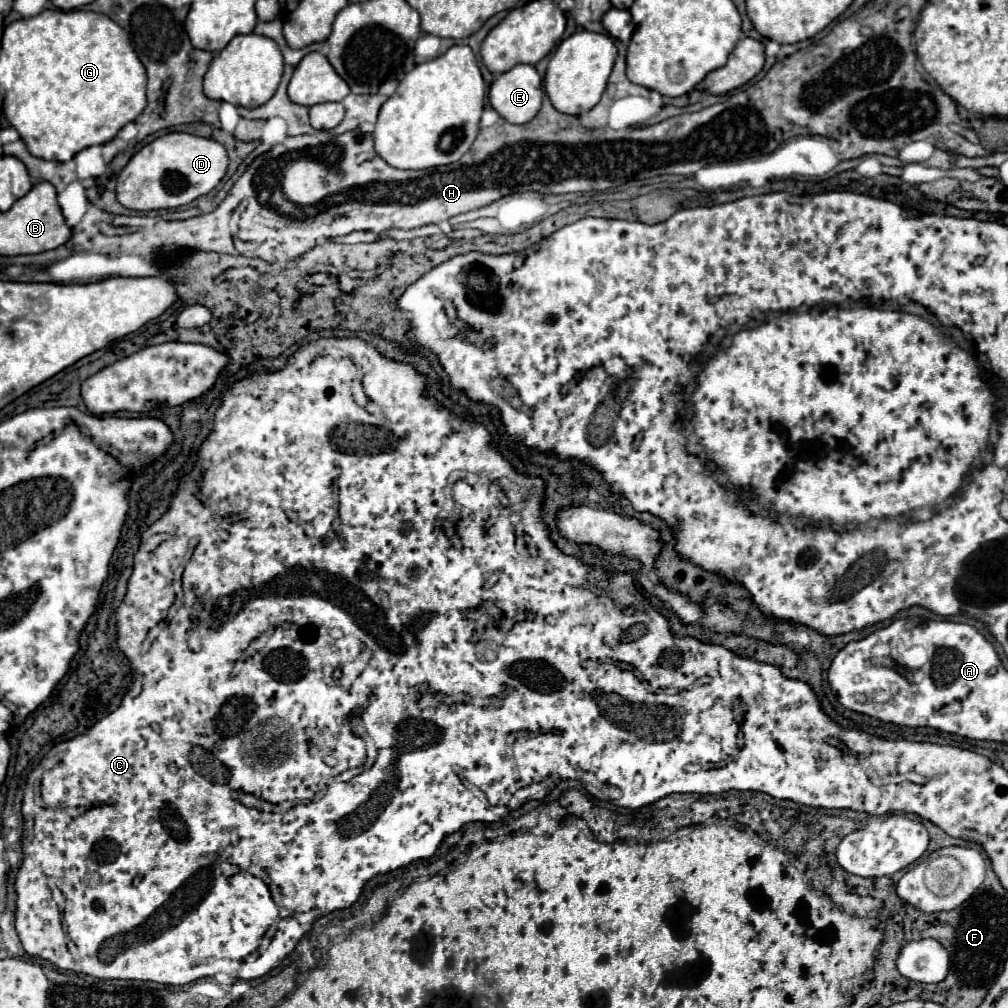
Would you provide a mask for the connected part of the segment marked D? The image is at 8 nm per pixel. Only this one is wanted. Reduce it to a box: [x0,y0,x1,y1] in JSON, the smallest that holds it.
[117,132,229,212]

